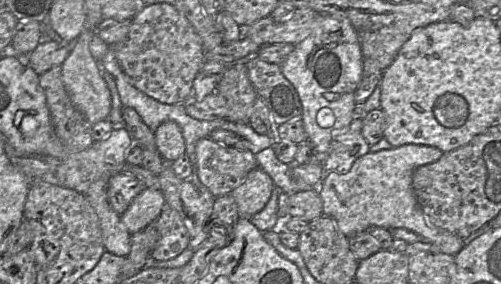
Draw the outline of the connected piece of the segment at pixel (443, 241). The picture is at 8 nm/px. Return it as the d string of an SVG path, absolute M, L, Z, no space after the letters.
M405 144L368 152L358 158L347 173L326 172L317 191L323 201L323 215L331 217L347 237L371 226L386 229L405 228L436 245L443 253L455 256L465 246L464 240L440 230L426 221L412 187L416 168L437 161L443 152L433 146Z

